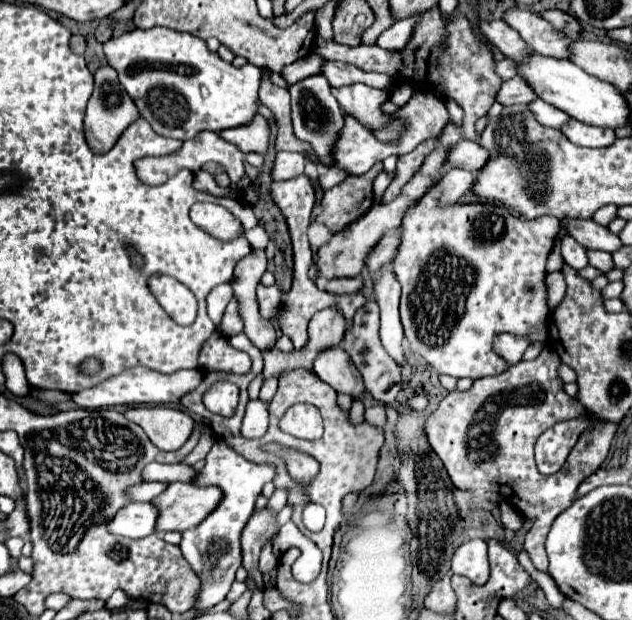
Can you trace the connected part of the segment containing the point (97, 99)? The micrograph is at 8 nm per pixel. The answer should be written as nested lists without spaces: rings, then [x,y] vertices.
[[[109,64],[101,66],[95,72],[95,90],[93,96],[89,98],[87,116],[85,116],[85,136],[91,150],[101,154],[103,150],[111,148],[113,142],[119,138],[119,134],[125,130],[125,118],[137,118],[137,116],[139,116],[137,106],[133,104],[129,94],[125,94],[125,88],[121,86],[117,72]]]

